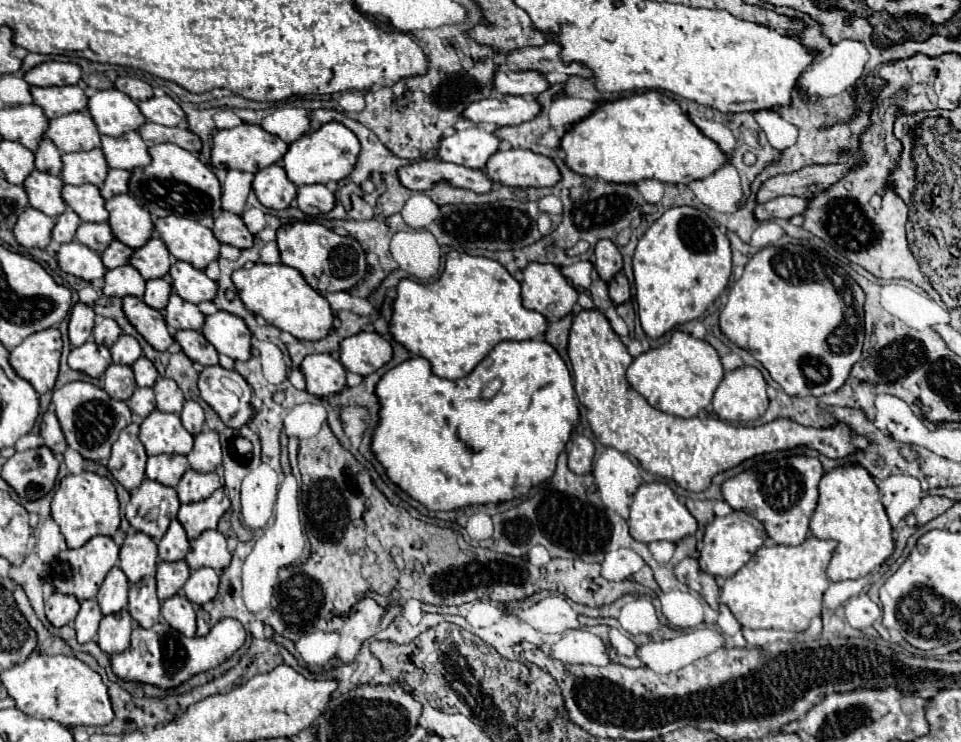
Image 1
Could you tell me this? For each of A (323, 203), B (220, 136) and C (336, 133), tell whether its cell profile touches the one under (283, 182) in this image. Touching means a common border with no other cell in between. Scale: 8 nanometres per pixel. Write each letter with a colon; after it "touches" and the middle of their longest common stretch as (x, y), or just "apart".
A: touches (295, 195)
B: touches (266, 167)
C: touches (286, 175)

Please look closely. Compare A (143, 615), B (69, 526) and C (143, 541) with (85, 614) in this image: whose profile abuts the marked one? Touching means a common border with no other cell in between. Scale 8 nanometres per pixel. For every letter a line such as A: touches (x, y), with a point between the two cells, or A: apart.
A: apart
B: apart
C: apart

